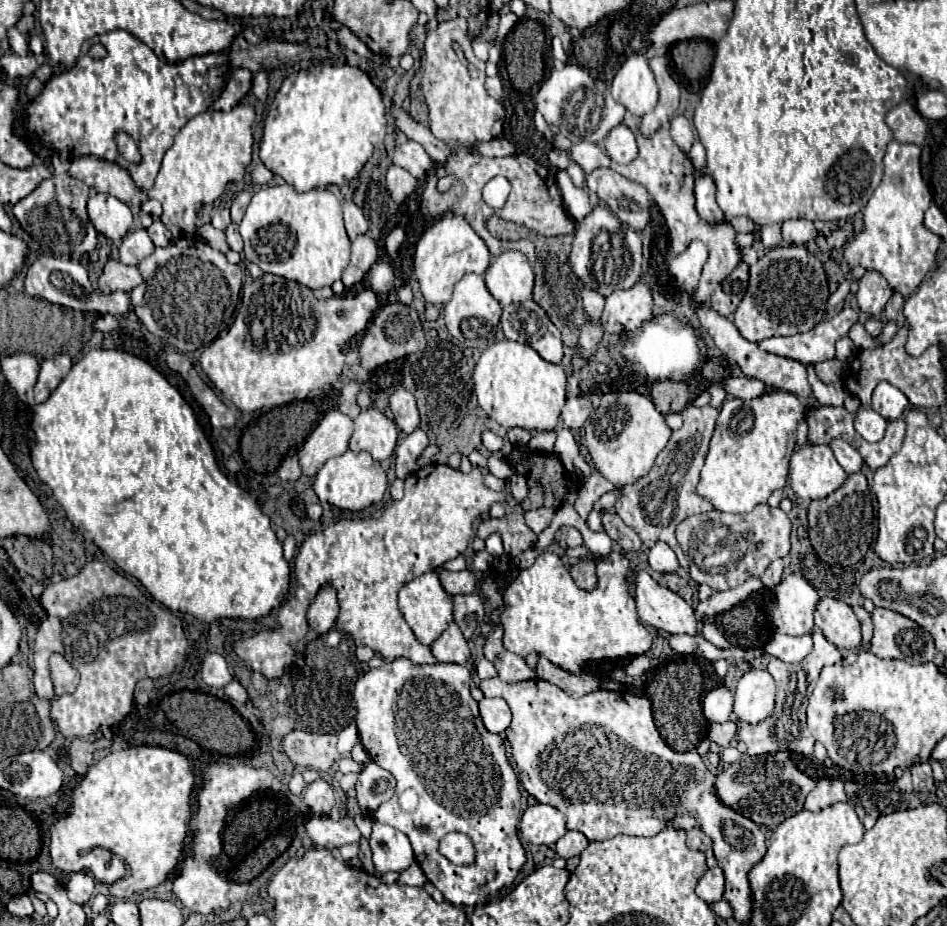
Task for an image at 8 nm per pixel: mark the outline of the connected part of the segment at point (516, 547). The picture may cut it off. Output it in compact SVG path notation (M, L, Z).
M511 512L511 514L505 514L503 518L489 516L489 518L481 520L481 524L477 528L477 536L485 540L493 532L501 534L505 554L509 554L509 556L517 556L519 552L529 548L529 536L531 536L529 532L531 530L527 528L521 512Z

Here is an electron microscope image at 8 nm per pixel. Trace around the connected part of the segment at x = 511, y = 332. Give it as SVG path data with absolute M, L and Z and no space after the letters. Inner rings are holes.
M533 302L503 306L501 328L507 340L529 344L547 362L559 364L563 358L561 332L553 326L545 310Z

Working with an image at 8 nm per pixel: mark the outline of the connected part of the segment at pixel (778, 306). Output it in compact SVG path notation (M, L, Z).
M779 246L767 250L763 258L749 266L749 286L735 310L735 326L749 342L761 342L771 336L793 336L815 328L827 310L837 308L850 293L850 283L844 280L829 296L827 274L819 258L807 246Z

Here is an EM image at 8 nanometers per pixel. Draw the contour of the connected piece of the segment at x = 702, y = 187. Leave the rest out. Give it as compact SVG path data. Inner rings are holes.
M701 176L695 180L695 206L697 214L701 214L701 218L705 218L705 222L709 224L725 220L721 208L715 202L715 184L709 176Z

